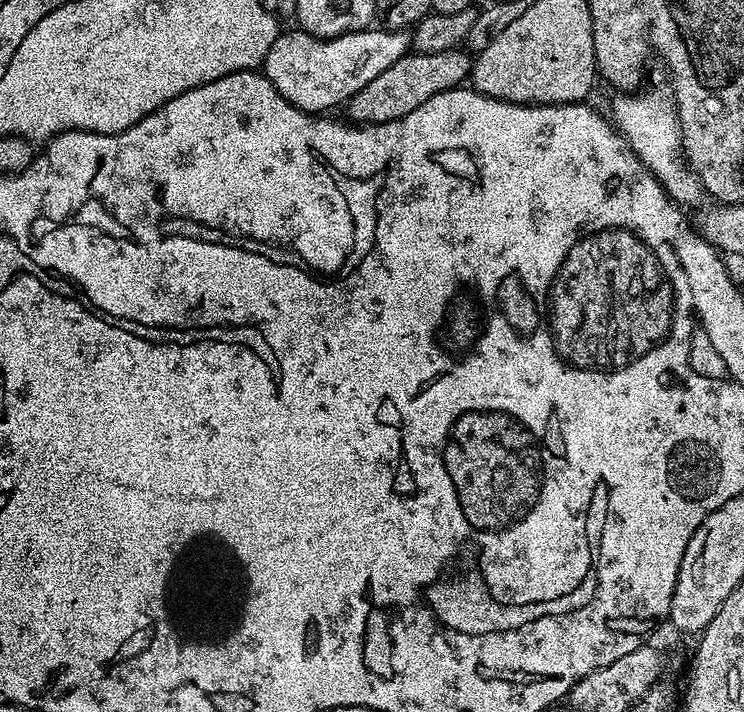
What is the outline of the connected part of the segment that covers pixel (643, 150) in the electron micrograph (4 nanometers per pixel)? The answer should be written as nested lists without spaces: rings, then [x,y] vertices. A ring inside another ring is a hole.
[[[660,88],[644,91],[616,94],[612,100],[611,119],[620,135],[634,150],[634,154],[651,170],[673,202],[681,206],[689,204],[695,210],[703,209],[706,193],[700,177],[695,170],[688,167],[688,161],[684,159],[684,147],[680,144],[680,120],[676,117],[673,97],[669,93],[667,96]]]

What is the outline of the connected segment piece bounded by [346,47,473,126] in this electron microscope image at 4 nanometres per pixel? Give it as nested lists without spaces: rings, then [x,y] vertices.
[[[463,47],[441,52],[413,51],[394,62],[390,70],[382,70],[382,74],[374,78],[374,82],[362,86],[358,94],[351,96],[346,105],[349,116],[347,119],[353,125],[363,126],[385,124],[391,120],[406,118],[410,110],[418,110],[418,106],[422,106],[422,102],[430,102],[434,94],[461,87],[472,75],[472,62],[473,57]]]

